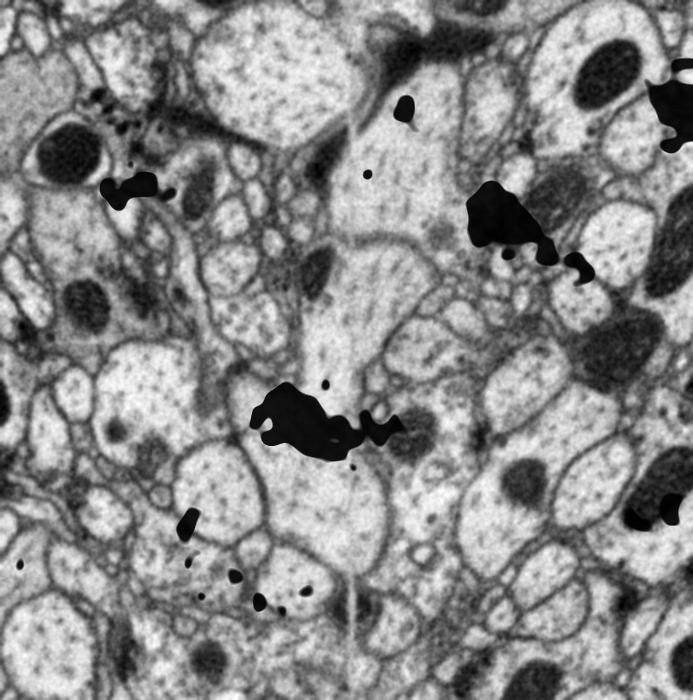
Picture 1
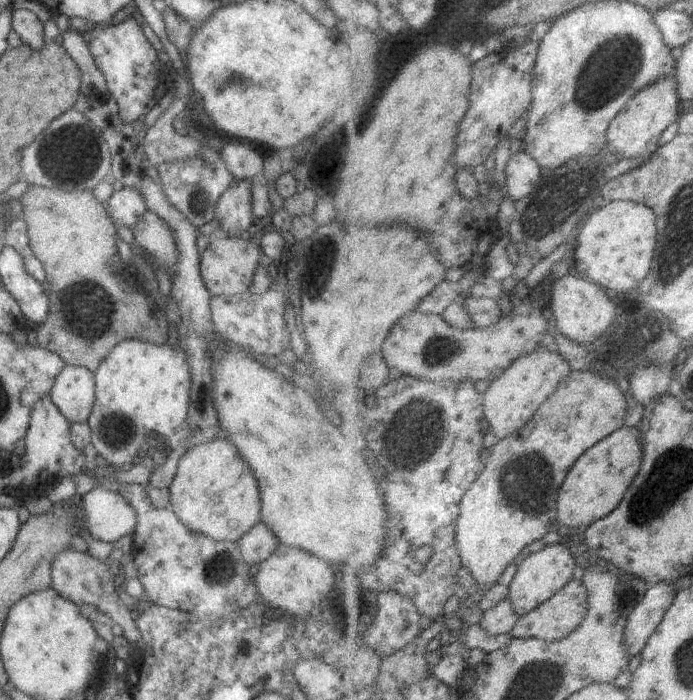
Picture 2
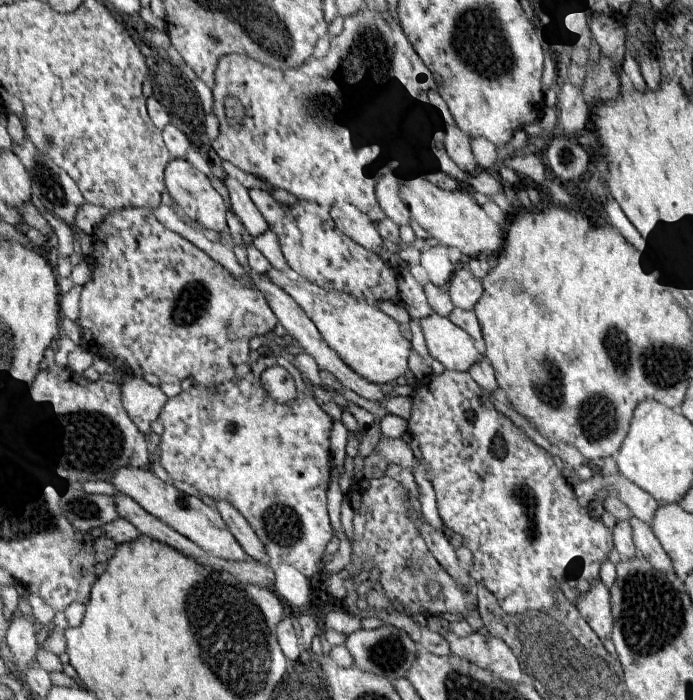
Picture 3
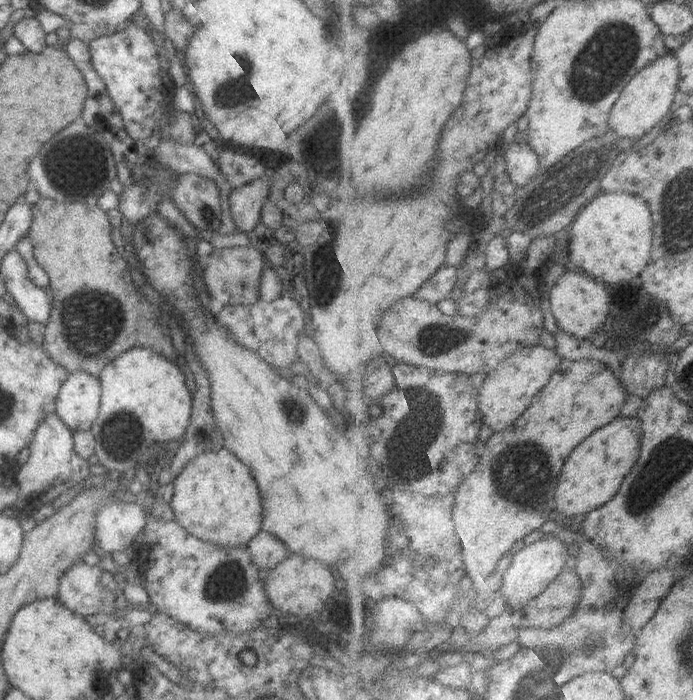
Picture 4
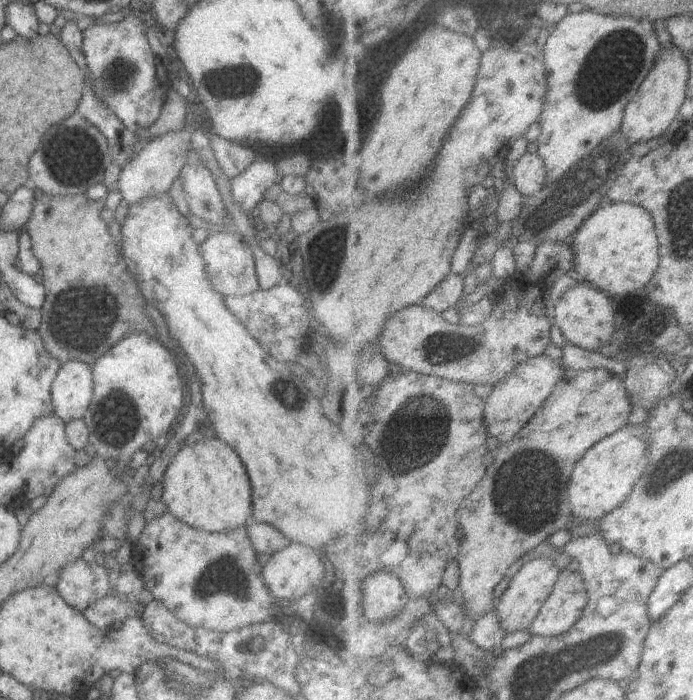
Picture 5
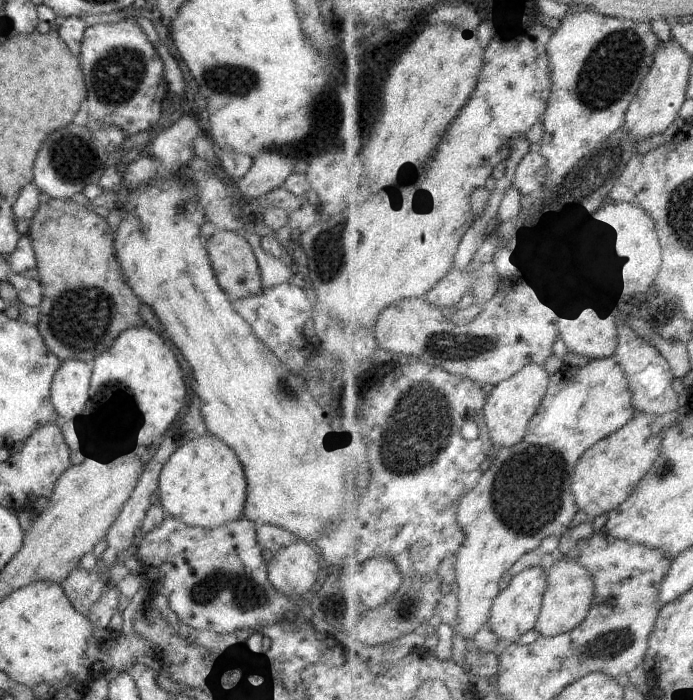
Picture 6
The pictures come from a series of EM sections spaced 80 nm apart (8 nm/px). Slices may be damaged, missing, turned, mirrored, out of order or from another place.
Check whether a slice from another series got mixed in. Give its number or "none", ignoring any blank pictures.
3

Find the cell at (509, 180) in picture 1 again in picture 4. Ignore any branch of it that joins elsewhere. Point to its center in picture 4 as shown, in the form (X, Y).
(524, 164)

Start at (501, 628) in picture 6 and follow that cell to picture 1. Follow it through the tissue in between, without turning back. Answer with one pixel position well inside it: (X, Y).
(555, 565)

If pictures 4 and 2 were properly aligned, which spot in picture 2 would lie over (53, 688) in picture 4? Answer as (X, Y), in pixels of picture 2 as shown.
(48, 679)

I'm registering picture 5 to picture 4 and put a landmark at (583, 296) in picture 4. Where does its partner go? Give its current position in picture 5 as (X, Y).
(588, 305)

